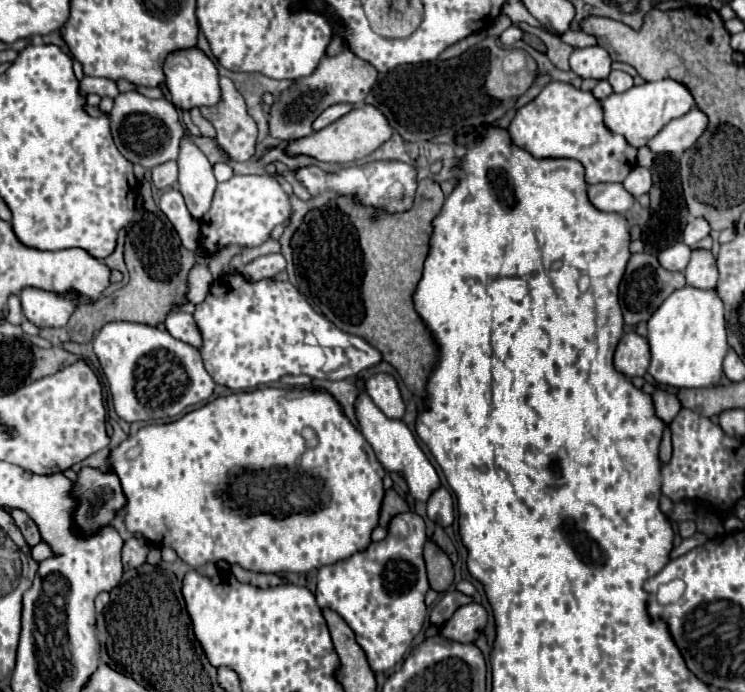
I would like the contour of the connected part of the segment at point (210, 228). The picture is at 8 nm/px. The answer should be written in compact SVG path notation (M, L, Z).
M236 175L232 177L230 181L226 183L220 183L216 193L214 193L214 201L212 201L212 207L210 211L202 217L202 223L200 223L200 231L202 231L202 245L206 247L208 253L216 253L220 251L222 247L228 247L228 245L246 245L246 247L256 247L260 243L264 243L268 237L270 237L270 231L278 225L278 223L284 223L290 215L290 203L288 203L288 195L284 193L284 189L280 187L280 183L270 177L270 175L264 175L264 177L256 177L256 175Z

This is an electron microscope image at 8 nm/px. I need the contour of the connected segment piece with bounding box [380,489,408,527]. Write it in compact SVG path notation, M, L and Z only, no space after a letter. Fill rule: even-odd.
M388 489L386 495L384 495L384 501L382 501L382 507L380 507L380 525L386 527L388 521L390 521L396 513L402 513L402 511L408 511L406 501L404 501L394 489Z

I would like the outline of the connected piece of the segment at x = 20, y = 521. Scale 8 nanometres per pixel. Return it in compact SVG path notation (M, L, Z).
M8 509L8 513L12 515L14 523L16 523L18 529L22 531L26 543L28 543L30 547L36 545L36 543L40 541L40 531L38 531L36 523L30 519L30 515L26 515L26 511L22 511L22 509Z

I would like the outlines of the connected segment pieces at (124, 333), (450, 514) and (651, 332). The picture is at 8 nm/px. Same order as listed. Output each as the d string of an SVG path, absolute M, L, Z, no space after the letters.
M128 321L106 323L94 337L94 353L110 383L114 409L128 423L150 421L150 419L172 419L176 415L182 415L186 411L186 407L208 399L214 389L214 381L208 375L208 371L204 369L200 351L188 343L174 339L166 329L162 331L160 327L128 323Z
M438 487L430 495L430 499L428 499L426 505L428 505L428 517L434 523L438 523L442 527L452 525L452 521L454 521L454 509L452 509L452 497L450 497L450 493L446 489Z
M676 289L648 319L648 343L652 351L650 375L670 387L712 387L722 377L722 361L728 351L724 305L714 289Z

